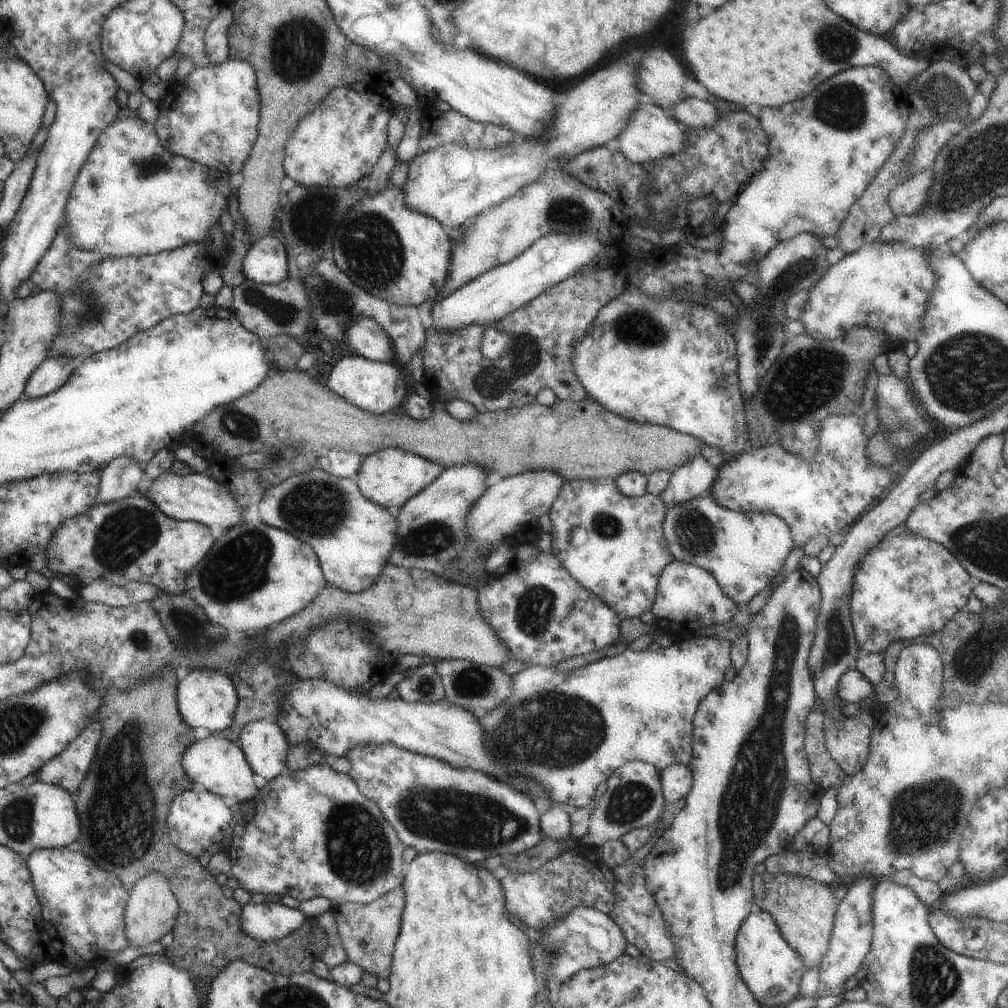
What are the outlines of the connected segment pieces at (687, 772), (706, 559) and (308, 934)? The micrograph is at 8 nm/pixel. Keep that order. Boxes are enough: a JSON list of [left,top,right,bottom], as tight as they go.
[[660,763,693,804],[662,492,794,604],[72,672,328,1002]]

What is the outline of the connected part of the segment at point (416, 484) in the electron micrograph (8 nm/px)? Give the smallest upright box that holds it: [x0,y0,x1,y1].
[354,447,443,508]

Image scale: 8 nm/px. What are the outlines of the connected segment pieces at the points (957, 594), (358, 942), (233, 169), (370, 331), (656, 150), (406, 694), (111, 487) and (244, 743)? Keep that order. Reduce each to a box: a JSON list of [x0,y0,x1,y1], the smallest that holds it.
[[850,524,975,653],[332,886,405,979],[153,59,260,175],[345,317,394,362],[607,103,687,165],[396,660,446,703],[94,456,145,506],[237,719,289,781]]

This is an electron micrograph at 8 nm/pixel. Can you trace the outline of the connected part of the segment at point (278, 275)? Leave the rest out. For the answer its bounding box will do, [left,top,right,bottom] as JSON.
[242,235,289,283]

